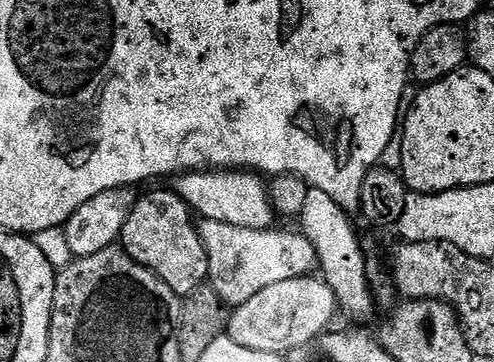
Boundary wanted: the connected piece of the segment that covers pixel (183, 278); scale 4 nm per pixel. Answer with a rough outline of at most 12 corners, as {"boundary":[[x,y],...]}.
{"boundary":[[176,190],[140,196],[119,243],[179,296],[209,278]]}

